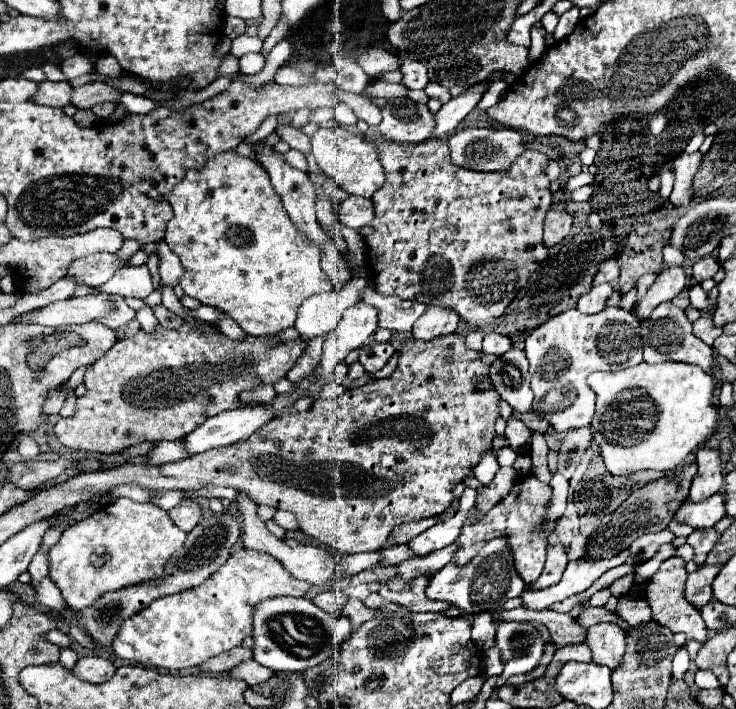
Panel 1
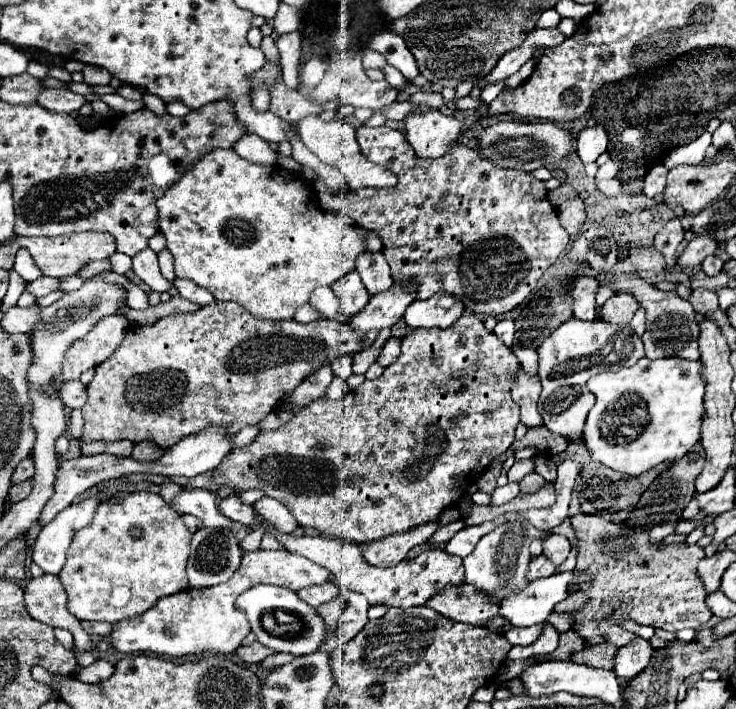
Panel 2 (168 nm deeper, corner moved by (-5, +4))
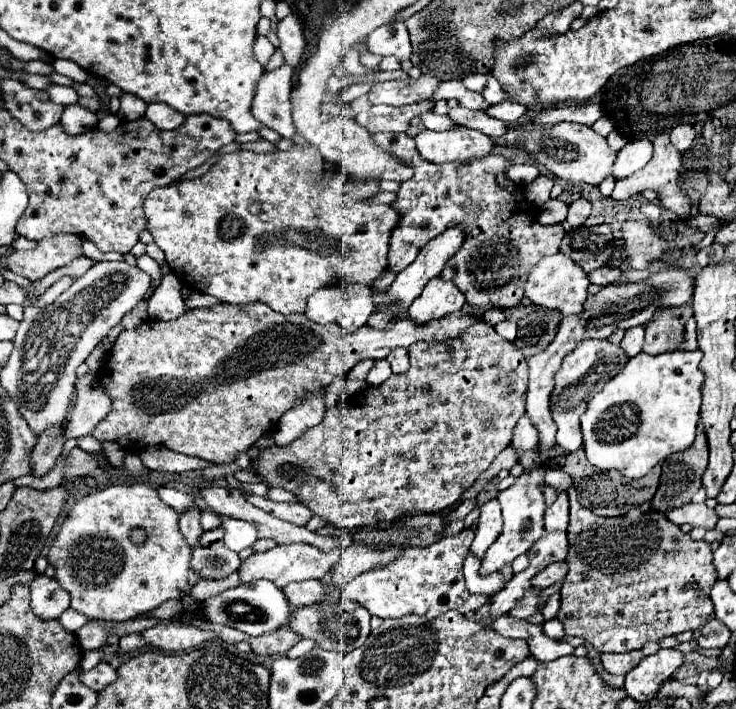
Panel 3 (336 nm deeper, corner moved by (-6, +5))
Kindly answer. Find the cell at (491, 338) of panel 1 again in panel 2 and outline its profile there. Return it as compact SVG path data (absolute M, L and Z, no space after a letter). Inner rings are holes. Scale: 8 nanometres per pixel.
M500 320L500 322L496 324L496 328L494 328L494 334L496 334L506 346L513 346L515 332L514 322L512 322L512 320Z

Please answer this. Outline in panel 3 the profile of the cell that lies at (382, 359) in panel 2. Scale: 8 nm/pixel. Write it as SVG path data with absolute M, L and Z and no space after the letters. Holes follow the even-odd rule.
M393 349L389 355L387 355L387 361L391 363L391 369L393 373L405 373L409 369L409 353L407 349Z

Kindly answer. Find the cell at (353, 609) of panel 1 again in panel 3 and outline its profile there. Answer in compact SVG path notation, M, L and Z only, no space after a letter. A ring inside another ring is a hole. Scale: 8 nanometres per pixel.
M323 601L323 603L317 603L317 605L309 605L309 607L303 607L303 609L297 609L289 621L289 627L303 635L305 639L315 639L319 643L321 649L335 649L335 651L341 651L341 653L347 653L347 651L353 651L357 647L361 647L369 633L371 633L371 627L369 627L369 611L365 611L365 607L357 605L355 611L347 613L343 611L343 607L339 603L329 603L329 601Z

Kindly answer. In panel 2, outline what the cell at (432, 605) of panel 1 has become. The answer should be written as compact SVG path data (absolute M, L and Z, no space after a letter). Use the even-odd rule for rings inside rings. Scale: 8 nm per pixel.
M448 584L440 592L434 592L424 606L456 622L468 622L474 626L482 626L486 620L498 614L496 600L484 600L484 596L476 596L470 584Z

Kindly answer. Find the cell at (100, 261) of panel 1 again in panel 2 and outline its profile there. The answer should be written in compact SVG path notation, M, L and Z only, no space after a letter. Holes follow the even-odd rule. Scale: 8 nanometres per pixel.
M42 276L42 278L34 280L34 282L30 282L26 288L30 292L34 292L34 296L40 298L40 296L46 296L50 292L56 292L60 288L60 278L46 278L46 276Z

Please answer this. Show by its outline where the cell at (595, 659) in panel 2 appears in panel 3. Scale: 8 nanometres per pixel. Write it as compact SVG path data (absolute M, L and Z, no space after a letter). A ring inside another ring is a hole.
M631 651L631 653L603 653L601 661L603 667L613 673L613 675L627 675L633 667L639 665L643 659L641 651Z

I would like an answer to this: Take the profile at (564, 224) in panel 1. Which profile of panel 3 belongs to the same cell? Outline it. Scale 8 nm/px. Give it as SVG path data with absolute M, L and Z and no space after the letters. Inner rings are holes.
M581 197L581 199L577 199L575 203L569 205L569 215L567 215L565 221L567 221L571 227L579 227L579 225L585 223L585 219L589 217L589 213L591 213L591 203Z

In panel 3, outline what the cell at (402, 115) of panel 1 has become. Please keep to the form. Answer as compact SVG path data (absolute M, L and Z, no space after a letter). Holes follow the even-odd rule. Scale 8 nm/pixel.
M467 127L445 133L425 129L415 137L415 143L419 155L431 163L469 163L487 157L495 145L491 137Z

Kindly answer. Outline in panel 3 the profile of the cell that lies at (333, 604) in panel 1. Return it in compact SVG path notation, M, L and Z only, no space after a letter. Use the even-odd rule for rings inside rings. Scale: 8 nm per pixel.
M299 581L289 583L283 587L283 593L291 607L307 607L313 603L319 603L327 595L327 587L321 581Z

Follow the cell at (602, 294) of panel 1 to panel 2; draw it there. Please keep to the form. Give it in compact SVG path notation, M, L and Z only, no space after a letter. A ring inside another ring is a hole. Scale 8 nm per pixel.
M580 276L572 288L572 310L574 316L580 320L594 320L596 318L596 294L600 288L600 280L594 276Z

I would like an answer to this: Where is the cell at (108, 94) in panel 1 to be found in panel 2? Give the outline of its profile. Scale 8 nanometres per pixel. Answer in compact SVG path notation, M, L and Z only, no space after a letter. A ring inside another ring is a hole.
M46 88L40 94L38 104L52 112L74 112L86 104L86 98L68 88Z

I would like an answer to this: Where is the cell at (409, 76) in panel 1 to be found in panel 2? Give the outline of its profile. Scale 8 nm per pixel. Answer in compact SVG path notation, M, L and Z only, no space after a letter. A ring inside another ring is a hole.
M392 30L378 32L376 36L372 36L372 44L368 44L368 46L372 50L378 50L380 54L384 54L388 64L398 68L404 74L404 78L414 80L420 74L418 64L416 64L412 52L404 44L404 40L400 36L396 36Z

